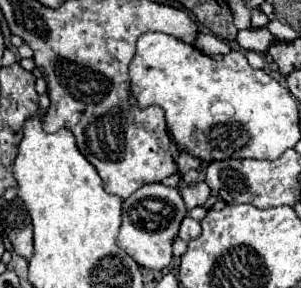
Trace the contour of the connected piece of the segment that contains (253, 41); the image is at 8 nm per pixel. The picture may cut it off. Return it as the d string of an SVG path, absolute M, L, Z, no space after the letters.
M260 27L260 29L244 29L244 31L238 31L236 41L246 51L266 53L268 47L272 47L274 43L278 43L278 37L274 37L268 27Z

